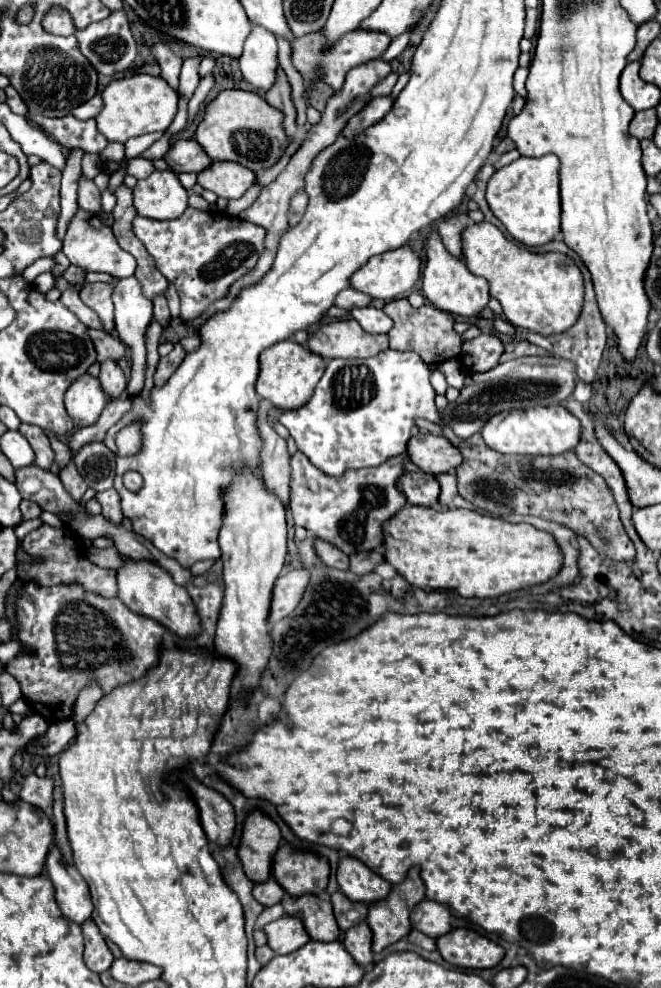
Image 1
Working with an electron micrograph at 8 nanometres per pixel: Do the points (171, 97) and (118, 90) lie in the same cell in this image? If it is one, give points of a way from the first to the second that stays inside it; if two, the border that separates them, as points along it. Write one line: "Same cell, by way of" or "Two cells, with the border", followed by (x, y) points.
Same cell, by way of (121, 96)

